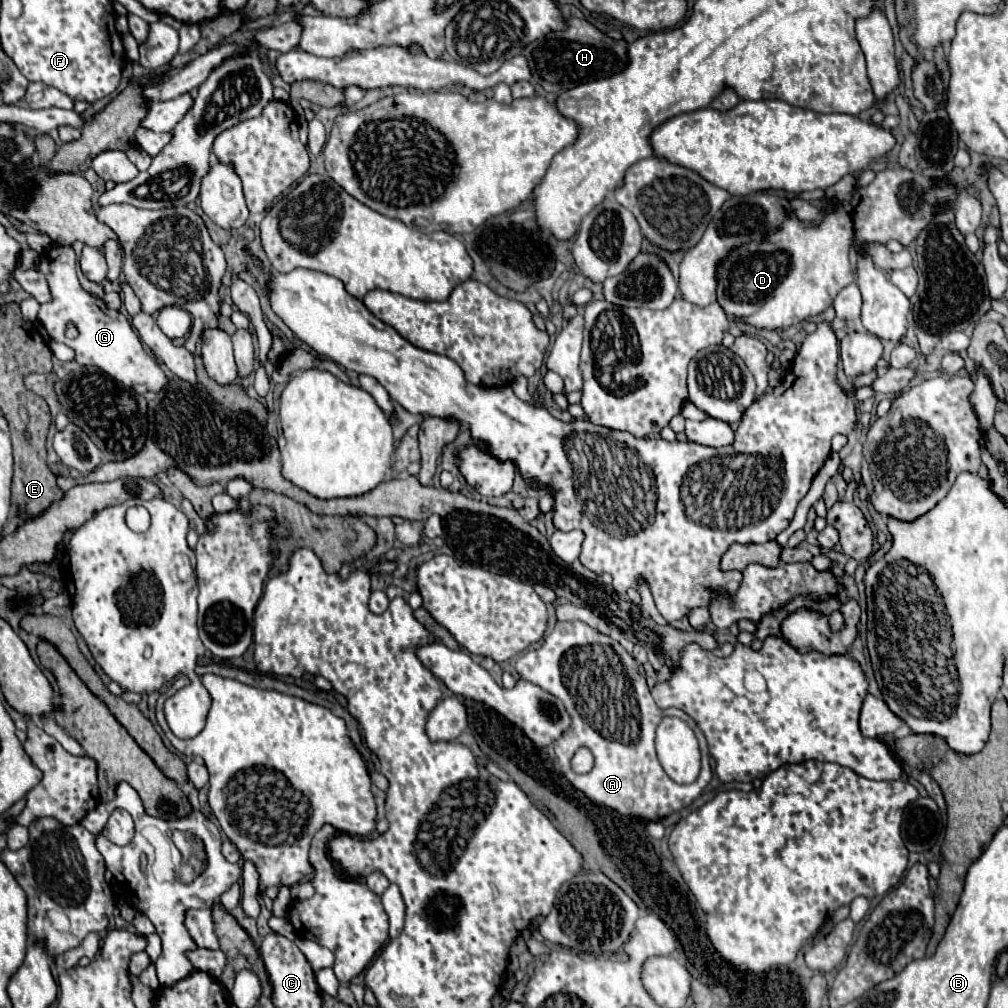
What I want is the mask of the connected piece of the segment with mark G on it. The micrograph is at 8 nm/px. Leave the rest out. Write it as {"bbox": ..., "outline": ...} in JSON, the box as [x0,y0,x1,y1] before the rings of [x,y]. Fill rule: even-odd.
{"bbox":[37,245,169,393],"outline":[[[51,245],[41,257],[39,257],[39,265],[37,269],[45,275],[49,289],[51,289],[51,301],[43,303],[39,309],[39,321],[41,325],[47,329],[47,333],[51,335],[53,341],[65,343],[75,351],[75,361],[79,365],[95,365],[101,371],[109,373],[115,381],[121,381],[123,385],[129,385],[133,389],[139,389],[141,393],[145,391],[153,391],[159,393],[169,379],[165,377],[163,369],[159,367],[159,363],[155,361],[155,357],[143,349],[141,339],[137,335],[137,331],[129,325],[127,317],[121,311],[111,311],[103,299],[89,295],[77,279],[75,273],[75,253],[71,247],[63,247],[63,245]],[[73,323],[77,327],[77,337],[69,339],[65,335],[67,325]]]}

